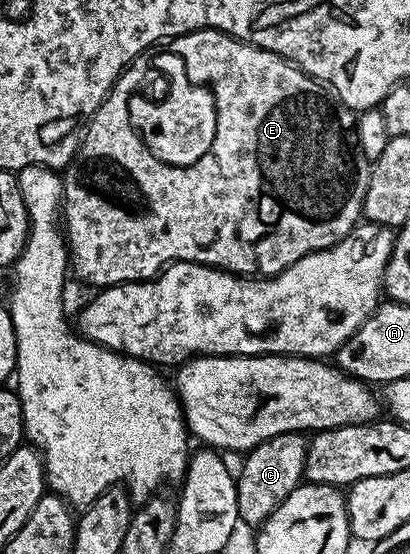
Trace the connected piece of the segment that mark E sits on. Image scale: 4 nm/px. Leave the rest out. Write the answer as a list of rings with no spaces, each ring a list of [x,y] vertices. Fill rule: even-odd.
[[[201,28],[199,32],[184,34],[188,42],[188,60],[182,54],[182,66],[186,68],[186,74],[204,89],[204,82],[208,82],[208,128],[209,132],[200,154],[200,164],[160,164],[150,158],[150,154],[144,150],[144,146],[138,142],[138,138],[132,134],[128,118],[126,118],[126,96],[128,92],[147,91],[152,84],[152,73],[150,71],[150,57],[143,54],[134,59],[129,69],[119,76],[112,90],[106,96],[106,101],[89,117],[85,125],[86,137],[82,145],[77,145],[74,158],[66,165],[62,176],[62,203],[60,205],[60,216],[64,221],[64,239],[68,245],[68,264],[74,272],[86,284],[98,284],[99,289],[108,288],[112,284],[131,284],[137,280],[152,280],[168,264],[174,264],[178,260],[192,262],[193,264],[207,264],[210,268],[220,268],[224,272],[232,272],[236,276],[249,276],[251,278],[275,276],[284,271],[292,262],[304,258],[306,254],[318,252],[321,248],[331,248],[336,242],[343,240],[348,233],[359,223],[363,215],[365,191],[368,190],[370,178],[371,161],[366,160],[361,150],[356,127],[356,114],[340,97],[334,95],[333,91],[321,80],[297,68],[295,64],[269,52],[263,48],[257,48],[254,44],[244,44],[227,32],[218,32],[215,28]],[[254,184],[262,184],[258,188],[258,196],[262,200],[274,200],[278,192],[290,205],[286,212],[290,216],[303,216],[306,220],[298,220],[287,228],[266,228],[263,232],[250,232],[242,240],[242,219],[246,216],[246,200],[254,196]]]

